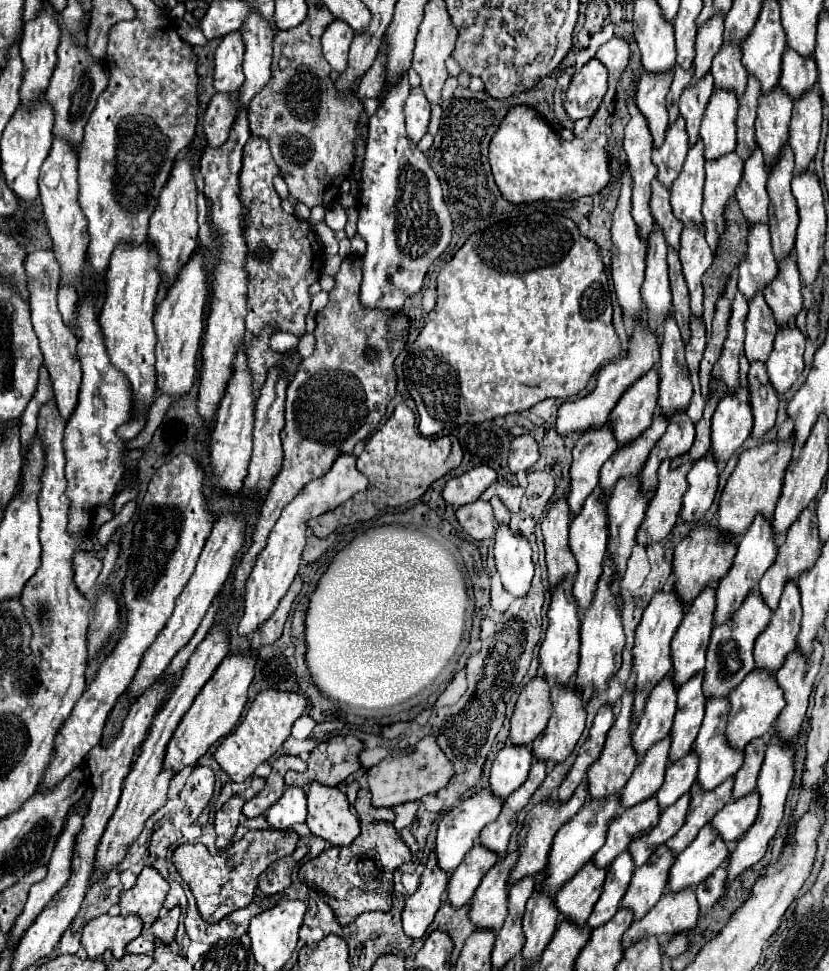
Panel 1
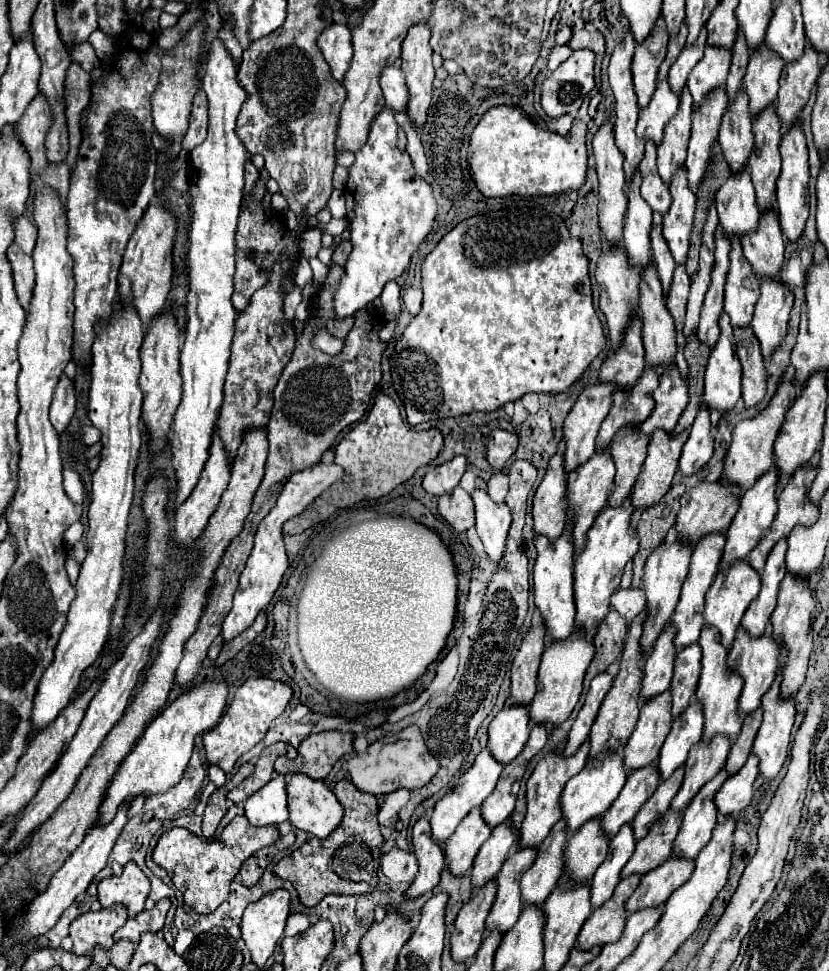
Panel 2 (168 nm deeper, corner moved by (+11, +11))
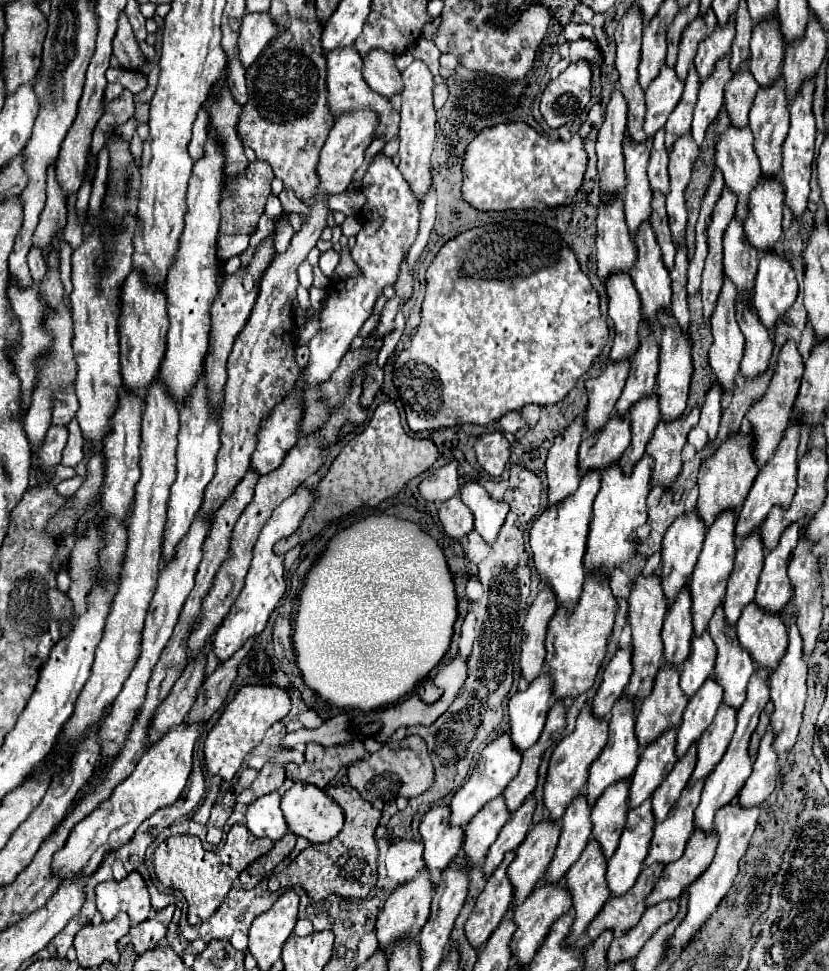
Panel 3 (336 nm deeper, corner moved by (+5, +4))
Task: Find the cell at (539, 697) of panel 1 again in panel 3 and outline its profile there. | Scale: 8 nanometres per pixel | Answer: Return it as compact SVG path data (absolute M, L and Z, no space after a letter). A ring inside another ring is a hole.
M542 586L536 600L532 602L526 622L524 622L524 632L522 632L522 656L520 656L520 670L526 682L532 682L536 676L542 674L544 666L544 640L546 640L546 630L550 624L550 618L556 614L558 602L554 600L554 594L550 588Z

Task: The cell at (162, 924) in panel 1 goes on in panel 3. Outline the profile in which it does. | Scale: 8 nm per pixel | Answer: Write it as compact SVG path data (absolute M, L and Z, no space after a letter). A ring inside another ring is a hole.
M166 906L162 910L156 912L156 916L148 918L146 922L138 924L138 926L132 926L130 932L118 942L120 948L124 948L128 942L132 942L134 950L138 954L154 948L164 936L166 936L166 930L168 930L168 924L172 920L172 914L174 914L174 906Z

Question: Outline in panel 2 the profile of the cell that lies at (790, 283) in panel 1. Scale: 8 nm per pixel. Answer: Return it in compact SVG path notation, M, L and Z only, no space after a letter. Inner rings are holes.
M768 209L760 215L758 227L752 233L740 237L744 257L750 261L758 277L778 279L784 263L784 241L778 215L774 209Z

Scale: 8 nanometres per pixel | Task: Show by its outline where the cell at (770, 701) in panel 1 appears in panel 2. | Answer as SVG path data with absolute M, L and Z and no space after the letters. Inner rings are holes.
M744 627L736 629L734 643L728 651L728 665L734 671L738 671L738 675L744 679L744 689L742 689L742 695L740 695L740 713L742 715L756 711L762 695L770 689L770 685L776 677L778 657L780 657L780 643L772 635L764 633L760 637L752 637L752 635L748 635L748 631L744 631Z

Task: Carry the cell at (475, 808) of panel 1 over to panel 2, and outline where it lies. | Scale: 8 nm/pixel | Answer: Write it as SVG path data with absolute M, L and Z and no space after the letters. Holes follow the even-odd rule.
M488 747L482 749L482 751L476 755L472 767L458 779L458 785L456 785L454 789L450 789L450 791L434 805L434 813L432 813L430 825L432 825L432 835L436 837L438 843L444 843L444 841L448 839L448 835L452 835L452 831L454 831L454 829L458 827L458 823L470 813L470 809L474 809L474 807L478 807L478 805L484 803L484 799L494 791L496 781L498 781L502 769L504 769L504 765L502 765L502 763L496 763L496 759L494 759L494 755L490 753Z

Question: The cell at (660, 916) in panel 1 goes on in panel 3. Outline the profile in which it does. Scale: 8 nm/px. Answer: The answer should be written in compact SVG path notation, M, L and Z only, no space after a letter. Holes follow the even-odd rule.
M694 830L690 842L686 844L684 856L664 866L660 880L646 898L646 906L680 898L684 888L690 886L710 866L716 852L716 844L716 830L712 834L702 834L700 830Z

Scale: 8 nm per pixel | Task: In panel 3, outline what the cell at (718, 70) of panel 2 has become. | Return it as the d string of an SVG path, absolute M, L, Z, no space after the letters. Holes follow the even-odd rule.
M732 18L724 28L716 26L712 36L708 36L704 42L700 42L698 54L696 54L696 60L694 60L700 82L704 82L704 78L708 78L710 72L714 72L716 62L720 58L730 54L734 34L736 34L736 30L734 30L734 18Z

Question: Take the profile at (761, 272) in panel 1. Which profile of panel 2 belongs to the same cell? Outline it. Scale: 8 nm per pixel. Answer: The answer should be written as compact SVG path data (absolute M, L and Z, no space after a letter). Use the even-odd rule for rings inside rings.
M746 167L744 171L732 173L724 181L724 185L716 193L716 205L726 237L732 235L732 231L736 231L736 235L742 237L744 233L756 229L760 211L756 207L754 185L750 181L750 171Z

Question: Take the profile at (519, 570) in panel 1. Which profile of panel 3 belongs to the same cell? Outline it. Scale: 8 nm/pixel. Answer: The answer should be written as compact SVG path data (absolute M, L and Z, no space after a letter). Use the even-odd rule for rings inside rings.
M466 482L462 486L462 502L474 514L476 532L484 538L484 542L494 544L508 516L508 504L504 500L492 500L490 494L478 482Z

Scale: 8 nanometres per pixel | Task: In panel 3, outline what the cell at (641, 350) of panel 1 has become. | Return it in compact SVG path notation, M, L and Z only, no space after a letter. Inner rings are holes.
M616 196L608 200L598 212L598 278L604 284L606 278L614 272L632 270L638 252L634 250L632 236L624 222L624 204Z

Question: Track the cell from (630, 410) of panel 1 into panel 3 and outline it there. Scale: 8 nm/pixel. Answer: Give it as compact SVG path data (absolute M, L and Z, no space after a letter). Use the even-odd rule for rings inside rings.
M612 274L606 280L608 314L614 320L614 346L610 352L612 362L628 360L638 350L638 330L642 322L638 290L628 274Z

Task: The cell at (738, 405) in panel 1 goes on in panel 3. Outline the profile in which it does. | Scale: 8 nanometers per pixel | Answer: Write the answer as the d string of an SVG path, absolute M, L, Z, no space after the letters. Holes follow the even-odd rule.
M724 278L724 286L718 296L718 306L710 320L714 336L714 344L710 348L710 366L722 392L730 392L736 388L736 376L740 372L740 360L744 354L744 338L734 318L734 300L736 288L728 278Z

